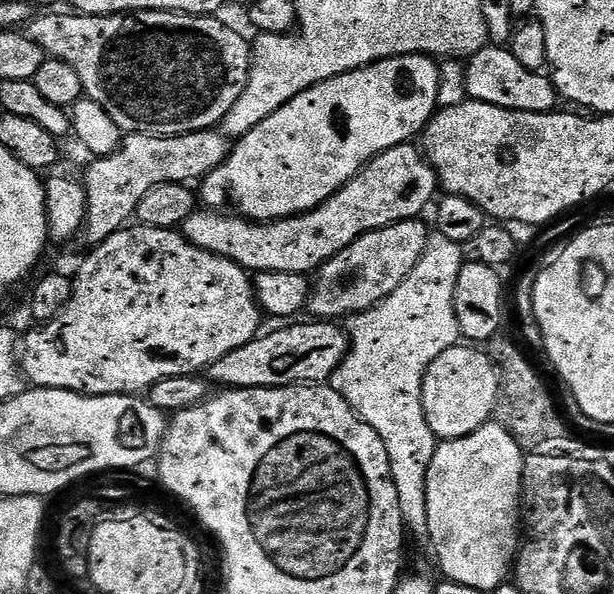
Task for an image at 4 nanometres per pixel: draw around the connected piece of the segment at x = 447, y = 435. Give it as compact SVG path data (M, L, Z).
M457 346L438 354L434 362L424 371L424 385L422 386L422 406L426 414L426 422L430 422L430 430L437 441L462 438L466 434L474 434L484 424L493 419L496 410L496 399L500 393L500 377L498 369L492 362L487 351L480 352L476 346Z

